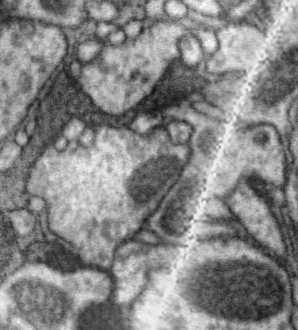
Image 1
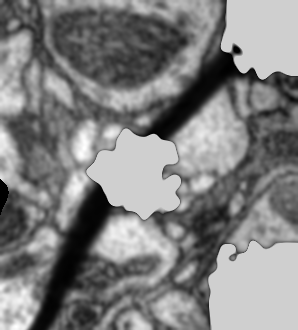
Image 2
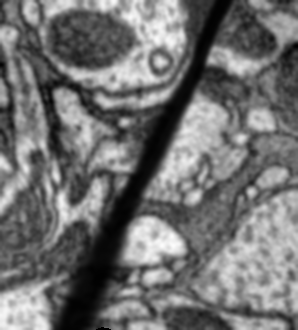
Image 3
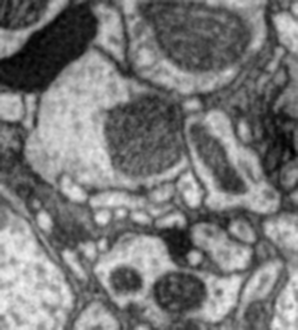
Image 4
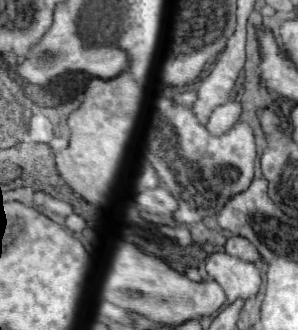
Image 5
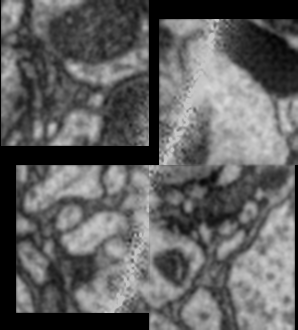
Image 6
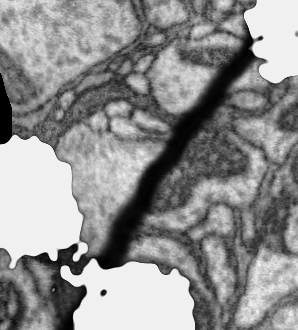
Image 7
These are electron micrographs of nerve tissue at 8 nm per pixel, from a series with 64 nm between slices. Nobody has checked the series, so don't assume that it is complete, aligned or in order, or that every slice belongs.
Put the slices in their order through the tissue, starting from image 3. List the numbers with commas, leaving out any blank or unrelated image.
3, 1, 5, 7, 2, 4, 6

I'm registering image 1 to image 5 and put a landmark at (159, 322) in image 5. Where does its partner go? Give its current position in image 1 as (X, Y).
(151, 21)

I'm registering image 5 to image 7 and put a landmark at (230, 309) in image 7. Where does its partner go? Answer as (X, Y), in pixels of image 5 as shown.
(241, 31)

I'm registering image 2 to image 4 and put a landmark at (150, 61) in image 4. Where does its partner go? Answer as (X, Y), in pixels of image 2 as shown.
(178, 82)

